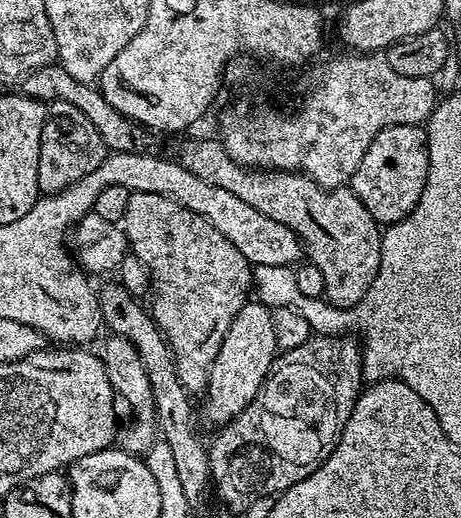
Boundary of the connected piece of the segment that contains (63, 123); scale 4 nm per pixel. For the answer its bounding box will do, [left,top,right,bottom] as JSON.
[38,103,105,195]

